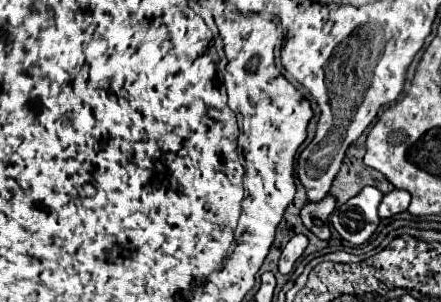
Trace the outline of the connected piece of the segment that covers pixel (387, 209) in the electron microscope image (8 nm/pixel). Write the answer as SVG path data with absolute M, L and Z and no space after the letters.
M393 190L389 194L385 194L385 198L381 200L381 206L379 206L379 216L381 218L389 218L397 212L403 212L407 210L411 202L411 194L405 192L405 190Z

